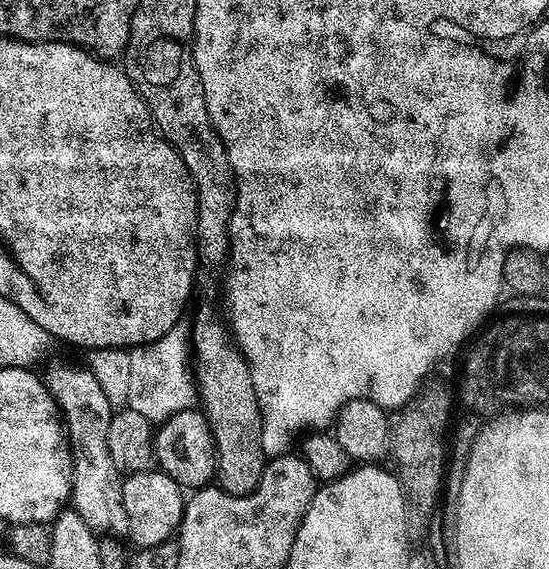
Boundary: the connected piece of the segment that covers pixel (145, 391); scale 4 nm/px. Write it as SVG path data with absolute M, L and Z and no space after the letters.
M172 334L162 336L148 346L137 346L130 353L130 396L127 409L159 424L174 412L191 410L197 405L197 390L190 373L190 346L187 341L172 342Z

